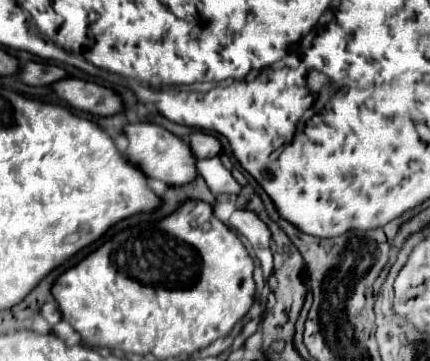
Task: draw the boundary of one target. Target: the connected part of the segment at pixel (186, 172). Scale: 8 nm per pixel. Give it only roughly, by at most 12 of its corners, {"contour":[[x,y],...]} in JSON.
{"contour":[[129,122],[127,160],[169,186],[195,178],[189,144],[163,126]]}

